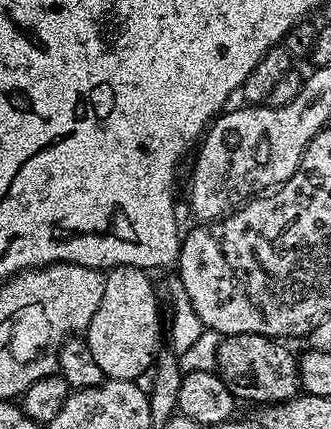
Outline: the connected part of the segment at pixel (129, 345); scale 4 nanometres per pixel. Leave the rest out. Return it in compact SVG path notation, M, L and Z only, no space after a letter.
M122 264L105 272L103 302L99 302L99 310L95 310L95 318L91 318L83 336L89 353L99 362L102 377L136 381L141 378L137 376L154 367L163 344L163 320L161 324L161 316L157 313L159 293L149 276L144 268Z

